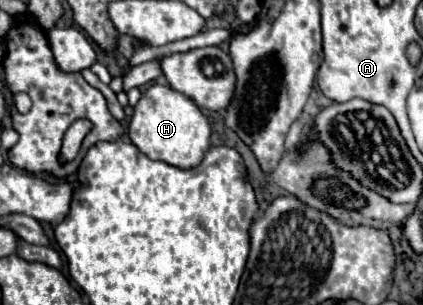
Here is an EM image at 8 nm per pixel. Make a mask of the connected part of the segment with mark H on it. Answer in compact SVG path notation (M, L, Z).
M150 85L142 93L142 99L134 107L132 121L128 124L128 135L132 143L150 159L164 161L180 169L196 167L210 147L208 119L202 115L202 111L190 97L166 85Z

